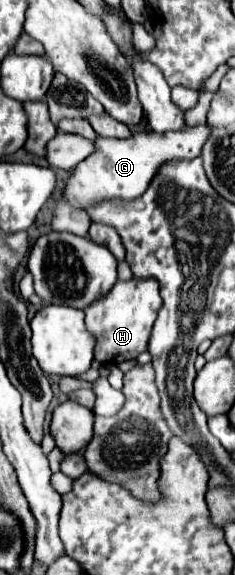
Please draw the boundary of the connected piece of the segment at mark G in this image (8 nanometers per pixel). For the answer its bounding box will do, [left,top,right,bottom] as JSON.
[62,123,212,209]

